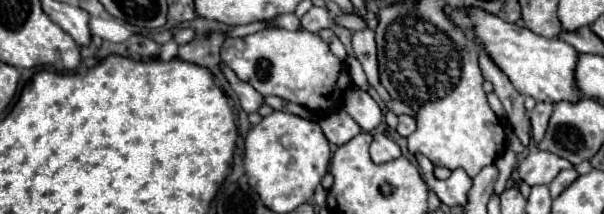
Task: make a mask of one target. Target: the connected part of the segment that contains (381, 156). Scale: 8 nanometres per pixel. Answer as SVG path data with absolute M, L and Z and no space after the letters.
M374 134L374 140L372 140L372 146L370 146L370 156L376 164L382 164L382 162L390 162L394 158L400 156L400 146L384 136L384 134Z

